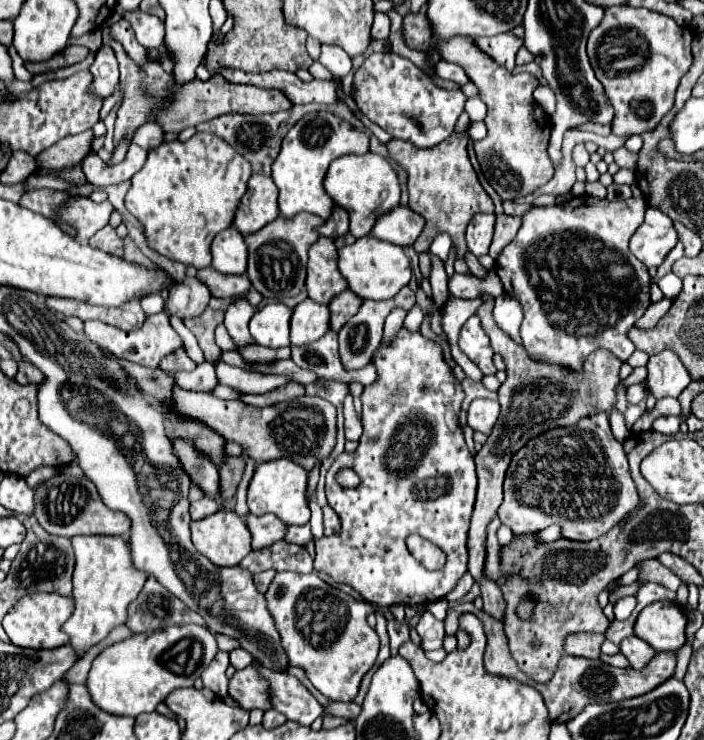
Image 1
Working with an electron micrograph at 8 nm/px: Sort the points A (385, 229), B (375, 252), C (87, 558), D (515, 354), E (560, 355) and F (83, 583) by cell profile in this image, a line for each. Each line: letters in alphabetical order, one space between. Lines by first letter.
A
B
C F
D
E

